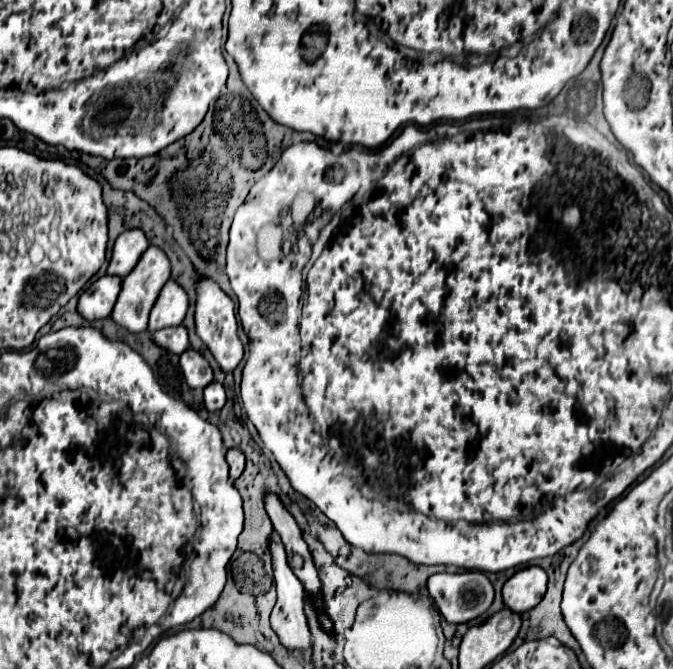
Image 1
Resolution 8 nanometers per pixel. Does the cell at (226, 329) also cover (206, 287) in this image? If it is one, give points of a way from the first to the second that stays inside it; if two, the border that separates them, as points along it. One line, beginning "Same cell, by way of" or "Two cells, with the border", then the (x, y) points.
Same cell, by way of (231, 318)

